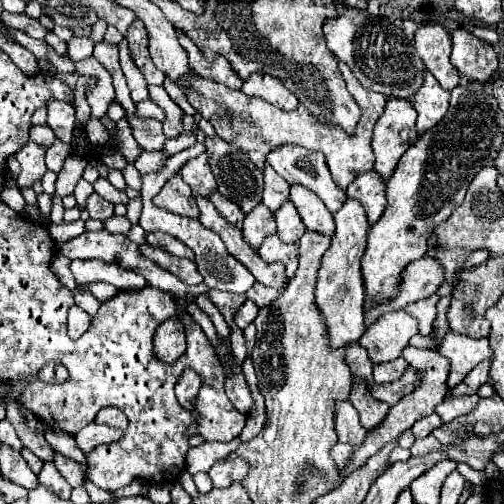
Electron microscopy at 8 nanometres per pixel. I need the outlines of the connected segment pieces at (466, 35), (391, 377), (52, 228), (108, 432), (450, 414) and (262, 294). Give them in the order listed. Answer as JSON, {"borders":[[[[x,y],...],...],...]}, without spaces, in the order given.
{"borders":[[[[466,29],[454,31],[450,61],[468,81],[478,83],[486,83],[498,69],[498,57],[492,45],[480,41]]],[[[398,357],[398,359],[390,361],[390,363],[380,363],[380,365],[373,367],[374,382],[383,384],[396,381],[402,377],[406,367],[408,367],[408,363],[402,357]]],[[[78,219],[78,221],[74,221],[74,223],[60,223],[60,225],[50,223],[50,225],[48,225],[48,231],[50,231],[52,239],[54,239],[58,245],[62,245],[62,243],[78,237],[80,233],[84,233],[84,221]]],[[[90,423],[90,425],[86,425],[82,431],[78,431],[78,435],[74,435],[74,437],[76,437],[78,447],[80,447],[84,453],[90,453],[96,445],[118,441],[120,435],[124,435],[124,431],[114,429],[114,427],[106,427],[106,425]]],[[[462,395],[462,397],[446,397],[438,407],[436,413],[442,417],[444,423],[450,423],[452,419],[470,413],[476,403],[478,403],[478,395]]],[[[256,283],[246,295],[248,295],[248,299],[254,301],[258,307],[268,307],[268,305],[272,305],[272,303],[278,299],[280,291],[274,291],[274,289],[270,289],[270,287],[264,287],[264,285]]]]}

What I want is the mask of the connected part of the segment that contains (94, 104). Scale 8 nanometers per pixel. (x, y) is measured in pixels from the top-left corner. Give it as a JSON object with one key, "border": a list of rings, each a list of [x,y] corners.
{"border":[[[104,67],[96,73],[96,77],[98,77],[98,87],[88,93],[88,103],[92,107],[92,115],[102,119],[110,103],[114,101],[114,87],[112,87],[112,77]]]}

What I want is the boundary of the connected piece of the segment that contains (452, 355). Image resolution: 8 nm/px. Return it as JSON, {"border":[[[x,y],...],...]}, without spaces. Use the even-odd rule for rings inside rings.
{"border":[[[448,333],[438,349],[446,359],[450,359],[450,375],[448,387],[456,387],[464,381],[464,377],[484,359],[492,357],[492,349],[488,339],[470,339],[468,335]]]}

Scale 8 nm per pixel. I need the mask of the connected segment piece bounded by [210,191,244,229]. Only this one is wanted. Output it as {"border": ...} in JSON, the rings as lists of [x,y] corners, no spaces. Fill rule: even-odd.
{"border":[[[212,191],[212,193],[210,193],[210,201],[214,203],[214,207],[220,211],[220,215],[222,215],[226,221],[230,221],[234,227],[242,229],[244,213],[242,213],[242,209],[240,209],[234,201],[226,199],[226,197],[224,197],[224,195],[220,195],[218,191]]]}

